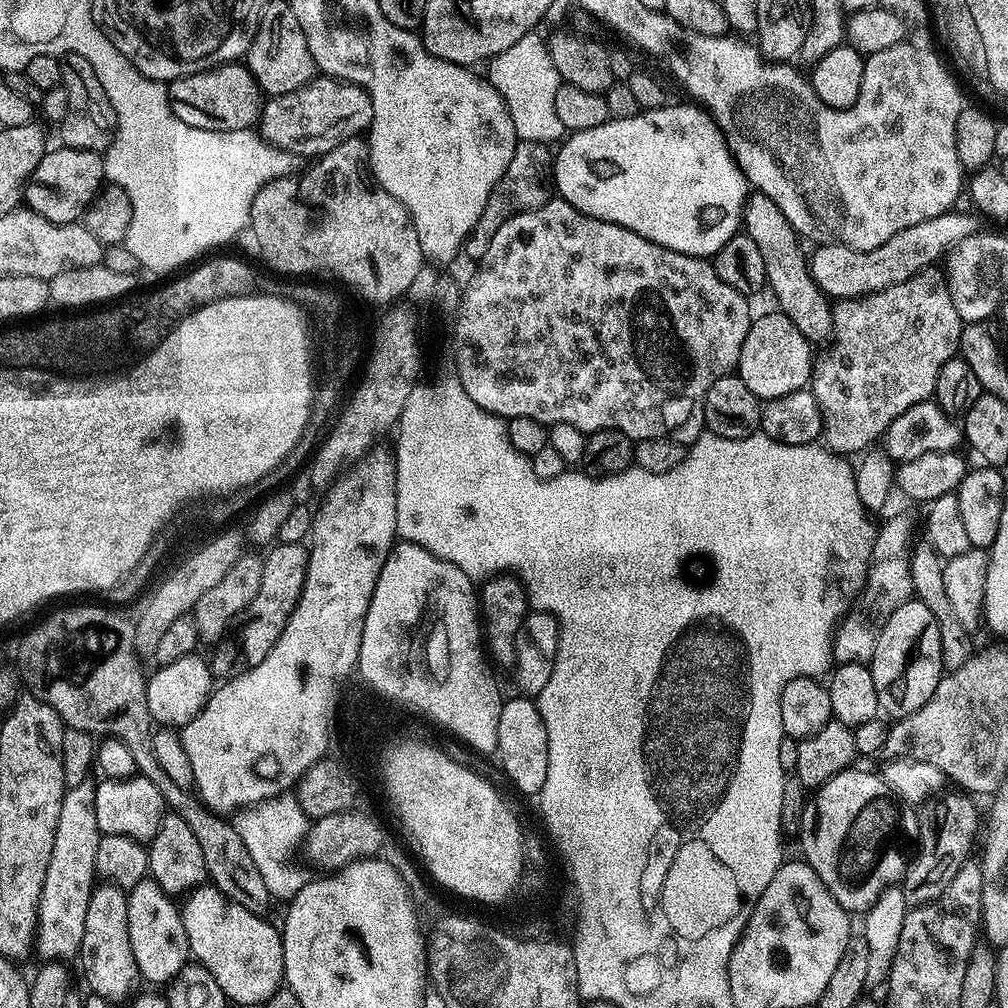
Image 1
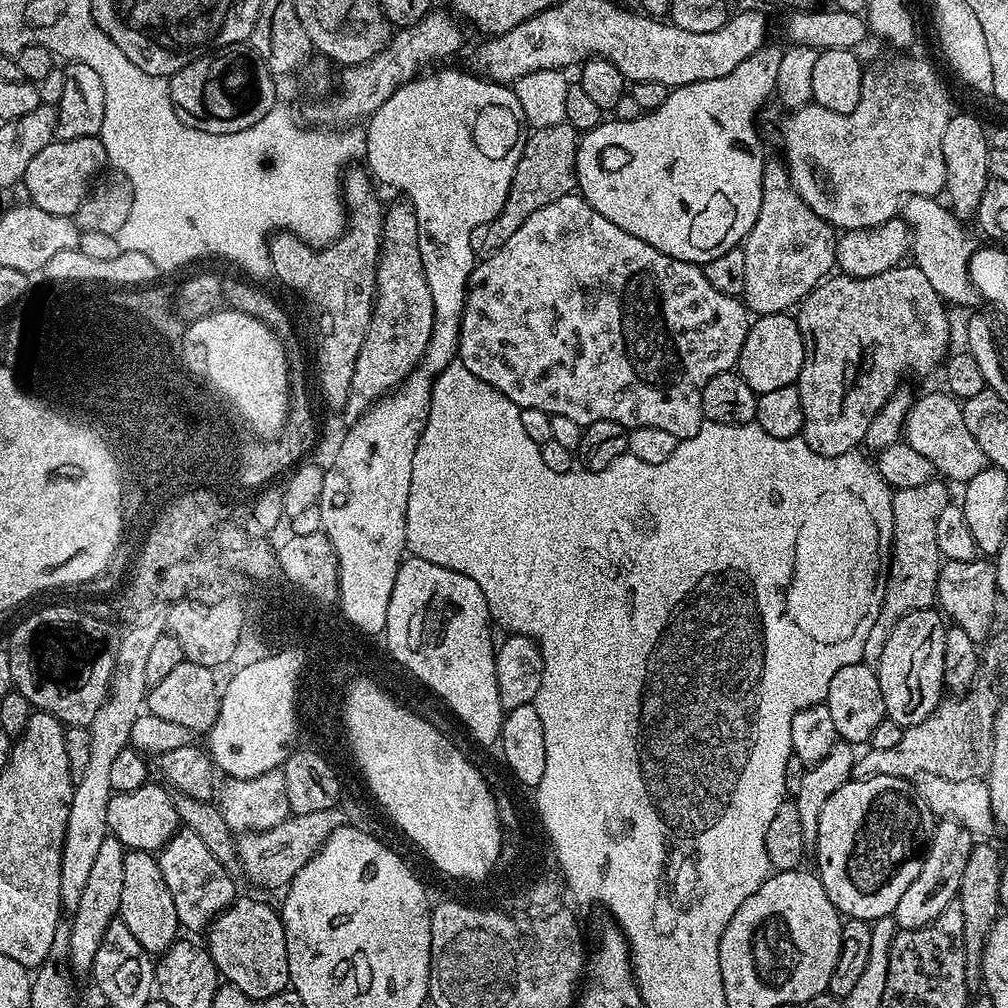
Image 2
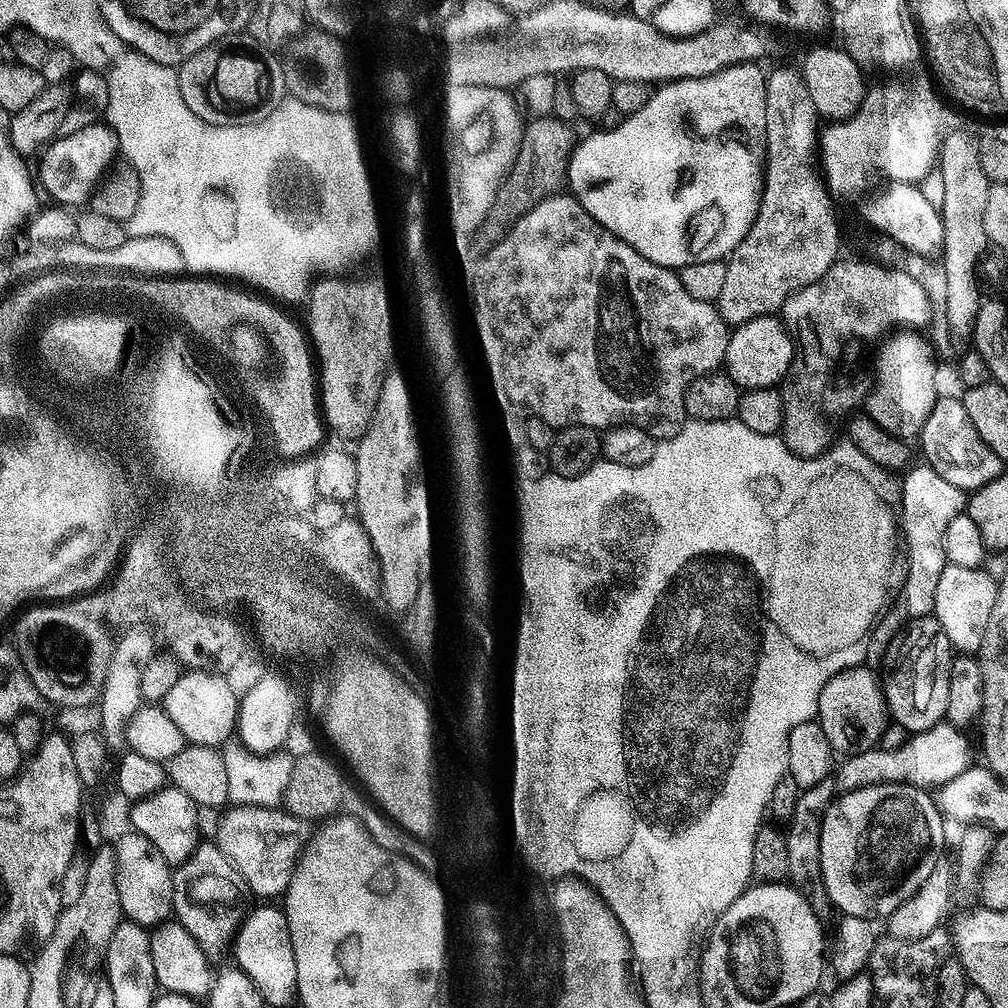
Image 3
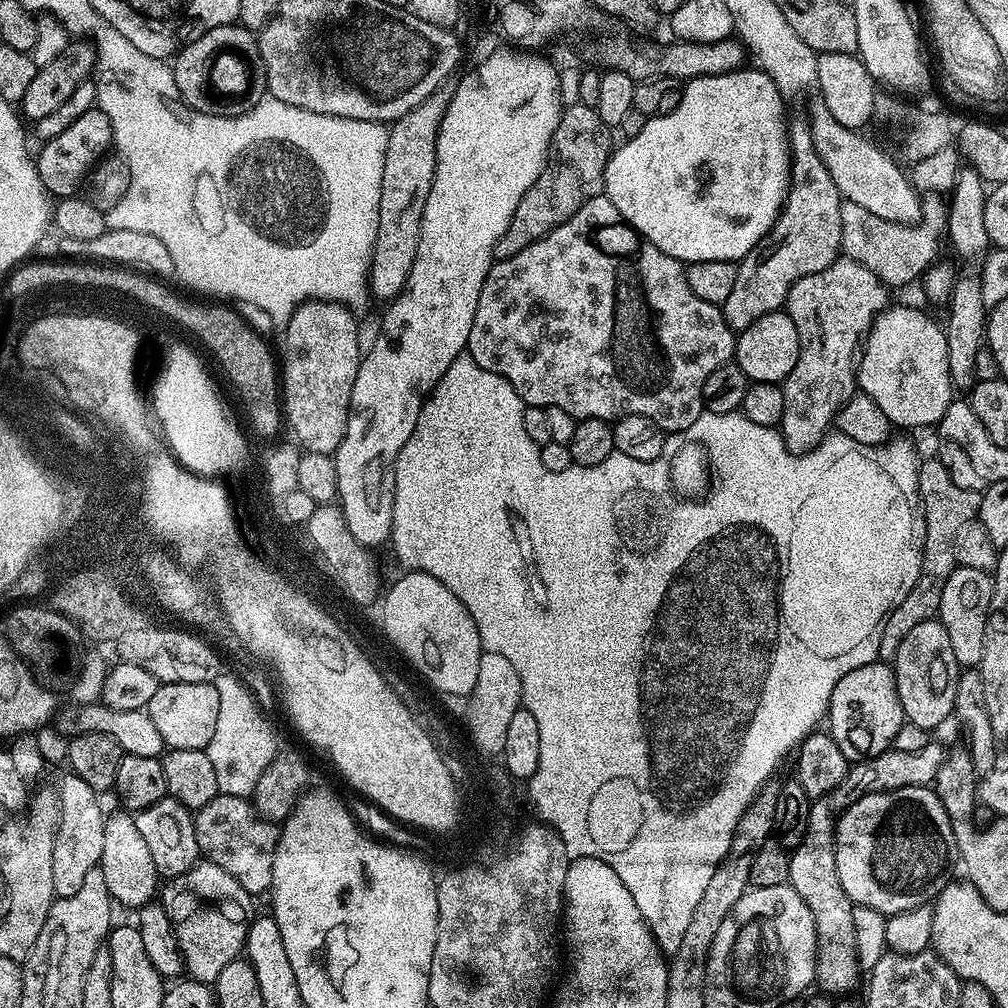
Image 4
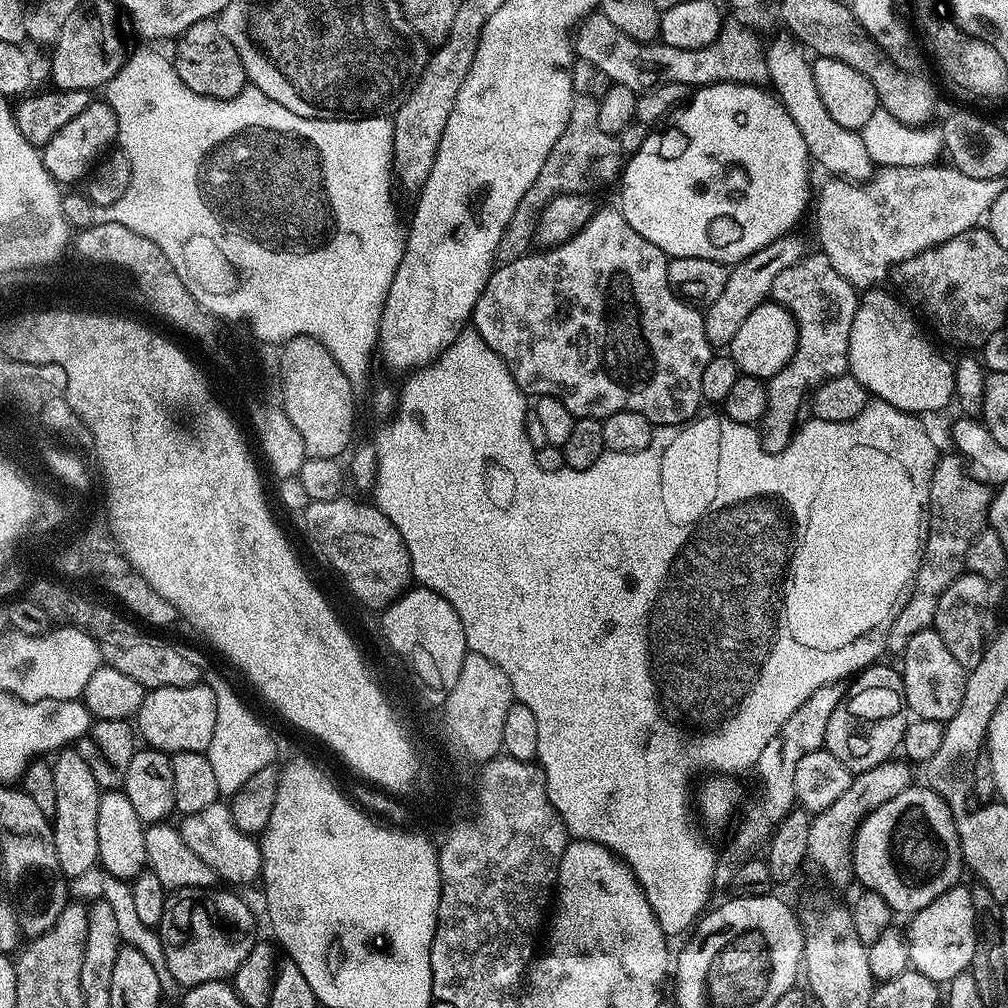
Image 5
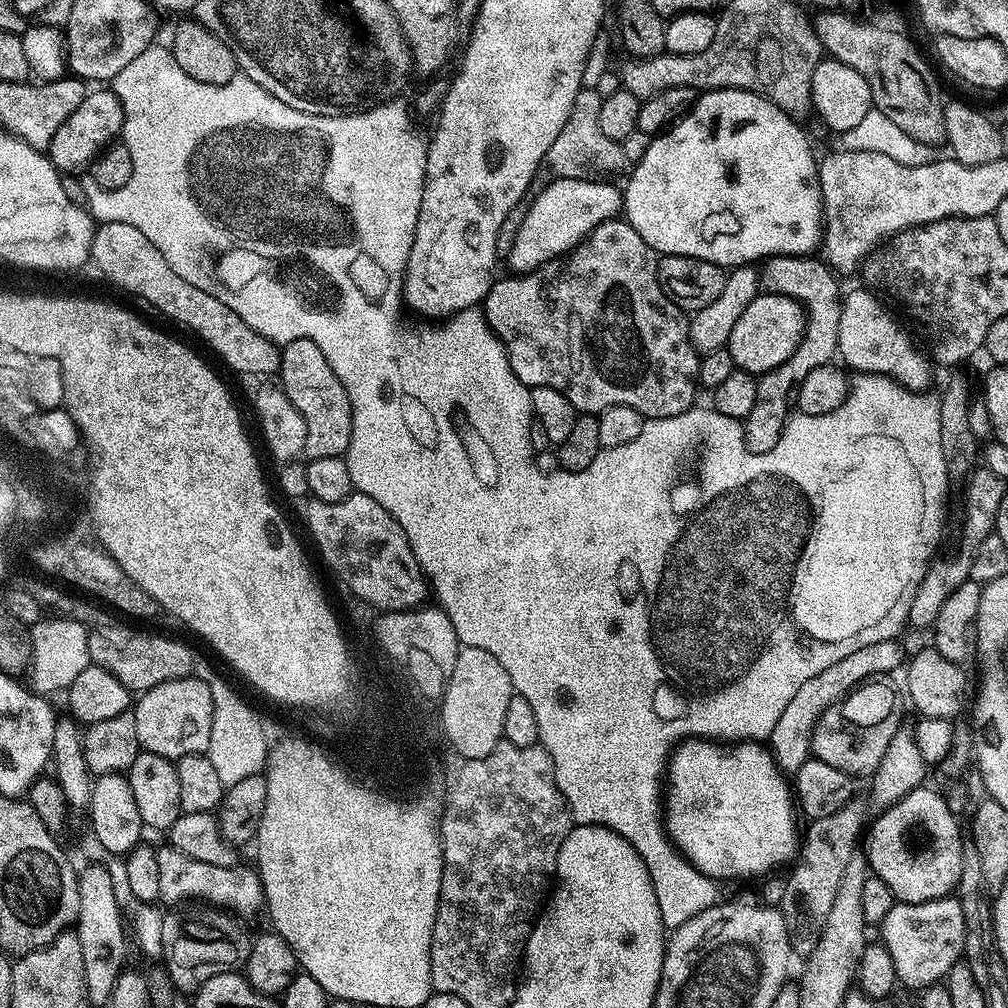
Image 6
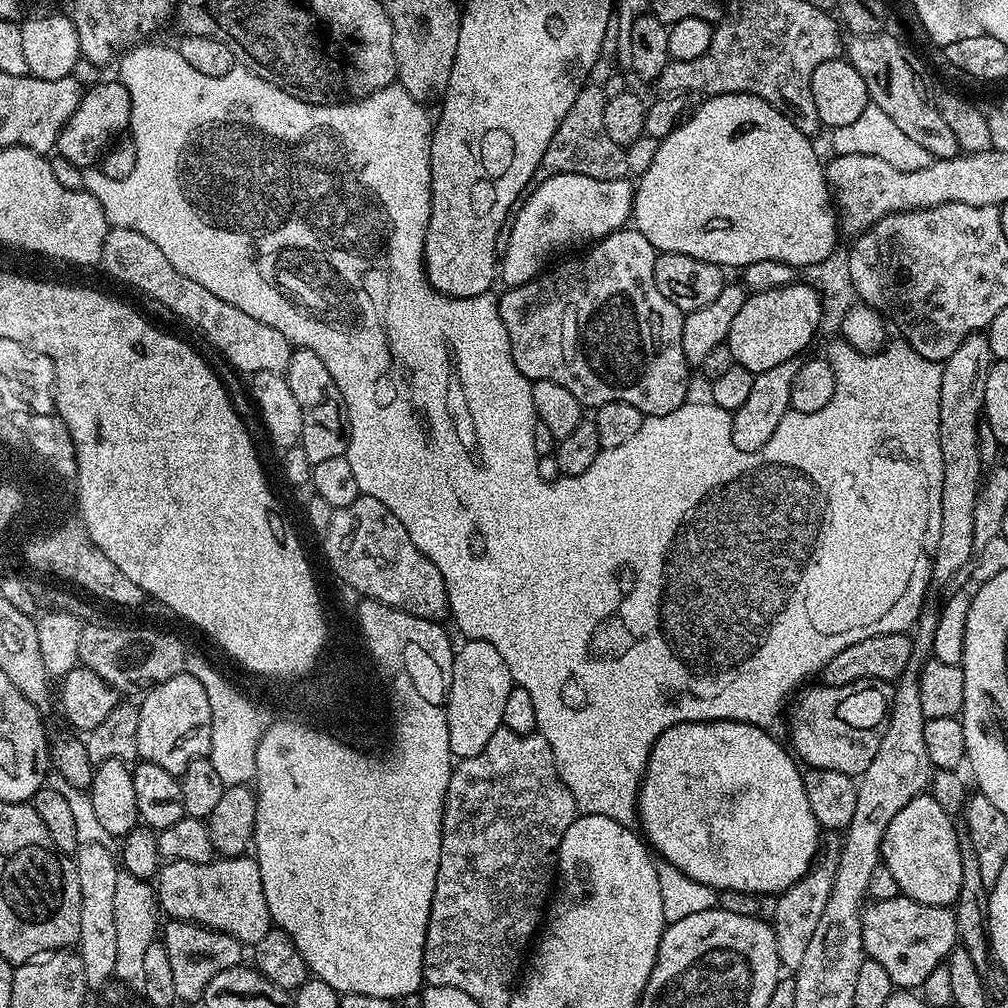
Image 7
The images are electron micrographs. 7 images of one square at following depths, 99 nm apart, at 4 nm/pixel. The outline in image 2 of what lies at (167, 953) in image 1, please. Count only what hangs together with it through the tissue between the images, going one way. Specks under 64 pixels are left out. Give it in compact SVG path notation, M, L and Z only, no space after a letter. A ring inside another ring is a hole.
M148 850L125 851L124 861L126 867L118 919L129 928L134 938L138 938L138 942L142 942L147 952L163 954L176 943L181 927L178 910L174 910L174 898L170 898L170 886L166 886L166 878L162 878L160 861Z

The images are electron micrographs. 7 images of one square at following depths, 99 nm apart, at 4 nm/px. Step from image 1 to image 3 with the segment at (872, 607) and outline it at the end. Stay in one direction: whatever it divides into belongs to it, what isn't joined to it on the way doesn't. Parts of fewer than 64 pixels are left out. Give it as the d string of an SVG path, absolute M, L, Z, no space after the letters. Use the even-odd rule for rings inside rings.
M920 462L917 468L909 467L903 476L898 508L902 513L902 540L908 543L908 581L905 584L903 581L896 616L885 615L874 629L874 641L880 648L886 647L892 639L893 643L909 622L933 615L934 590L938 590L938 578L942 578L942 570L949 564L944 549L946 528L954 522L954 518L966 512L966 494L963 490L946 482L946 478L942 478L942 474L926 462Z

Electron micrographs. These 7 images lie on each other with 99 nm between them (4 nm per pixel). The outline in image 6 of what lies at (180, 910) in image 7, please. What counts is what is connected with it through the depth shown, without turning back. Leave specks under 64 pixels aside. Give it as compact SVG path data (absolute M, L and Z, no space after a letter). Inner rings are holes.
M171 846L159 849L160 873L162 874L161 897L167 896L192 896L188 898L206 898L207 903L213 906L230 906L236 914L252 912L264 904L264 887L258 879L257 873L240 872L226 866L210 866L200 864L198 858L184 856L182 850ZM232 904L232 905L228 905Z

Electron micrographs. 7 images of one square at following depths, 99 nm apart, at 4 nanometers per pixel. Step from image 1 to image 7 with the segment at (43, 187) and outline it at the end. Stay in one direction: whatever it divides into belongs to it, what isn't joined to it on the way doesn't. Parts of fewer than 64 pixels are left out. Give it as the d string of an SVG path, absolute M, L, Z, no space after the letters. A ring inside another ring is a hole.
M116 78L104 80L81 95L74 114L70 114L66 126L60 131L60 137L56 139L55 151L60 158L80 169L91 168L123 133L120 131L123 128L125 131L131 123L132 103L126 86Z

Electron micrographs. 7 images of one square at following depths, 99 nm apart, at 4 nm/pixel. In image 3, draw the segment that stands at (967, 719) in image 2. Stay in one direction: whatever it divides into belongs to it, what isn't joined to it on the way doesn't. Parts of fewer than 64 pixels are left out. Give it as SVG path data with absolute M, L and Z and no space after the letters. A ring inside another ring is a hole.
M941 722L935 724L930 730L911 735L905 744L898 746L894 750L886 750L877 746L865 752L853 752L845 759L848 761L841 768L839 765L835 769L834 783L837 793L853 792L859 788L864 788L867 784L913 784L913 782L918 782L918 788L925 790L939 789L941 784L958 778L958 774L962 774L970 766L970 760L968 760L968 740L964 736L967 735L961 729L955 728L947 722Z

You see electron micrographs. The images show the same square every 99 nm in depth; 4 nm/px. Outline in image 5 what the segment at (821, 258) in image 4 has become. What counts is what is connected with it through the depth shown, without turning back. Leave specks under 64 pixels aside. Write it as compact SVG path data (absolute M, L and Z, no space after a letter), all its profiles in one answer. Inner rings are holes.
M796 235L778 237L774 242L770 242L770 246L758 250L753 256L747 256L729 271L722 294L718 294L718 298L714 298L714 302L707 305L704 312L706 336L712 345L731 345L734 334L738 334L742 322L746 322L746 318L750 318L750 314L754 314L754 310L758 310L758 306L771 297L774 278L778 278L782 270L790 270L790 266L804 259L804 240Z

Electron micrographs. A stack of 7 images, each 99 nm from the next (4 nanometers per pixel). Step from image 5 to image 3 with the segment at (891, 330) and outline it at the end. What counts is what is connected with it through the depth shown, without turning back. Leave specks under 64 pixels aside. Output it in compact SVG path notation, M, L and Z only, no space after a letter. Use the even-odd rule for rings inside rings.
M900 330L892 335L879 345L881 348L876 356L876 385L869 398L867 395L866 412L891 436L916 438L919 437L926 418L930 418L930 412L934 410L938 399L936 360L932 357L931 346L920 337L919 331Z

